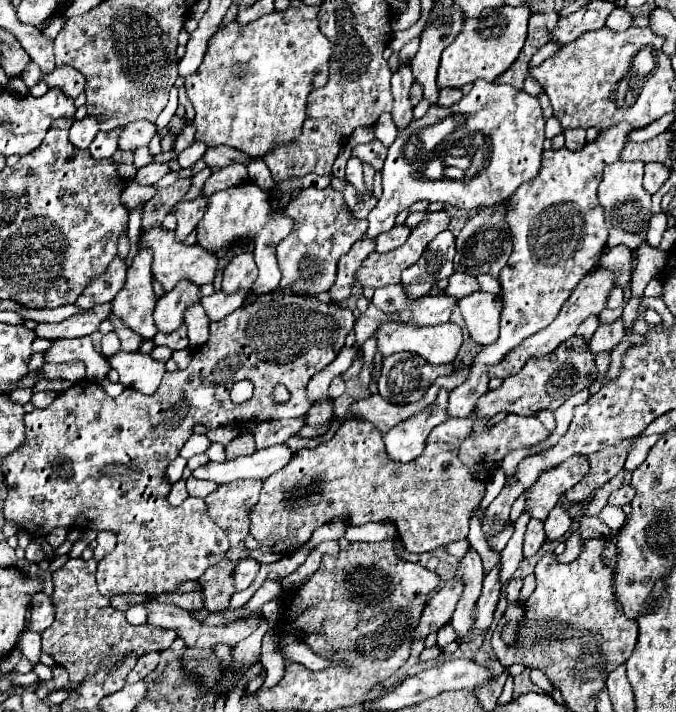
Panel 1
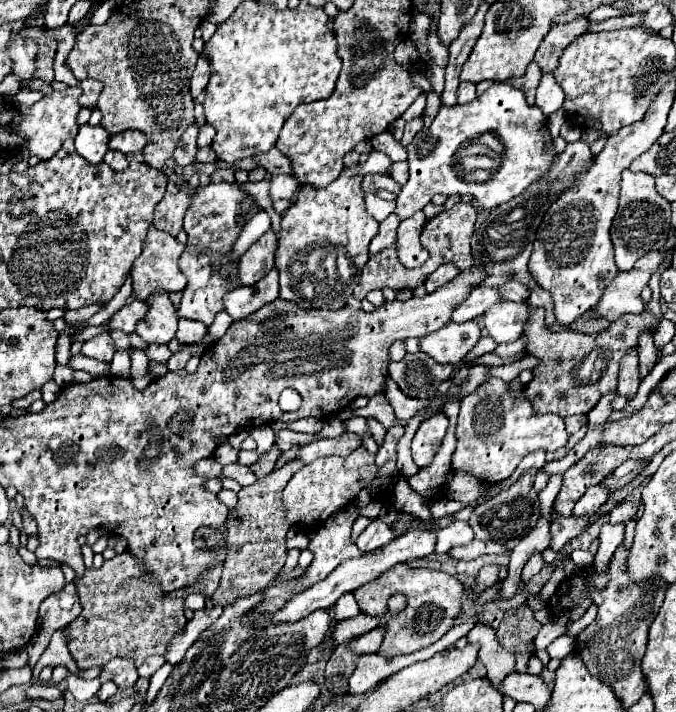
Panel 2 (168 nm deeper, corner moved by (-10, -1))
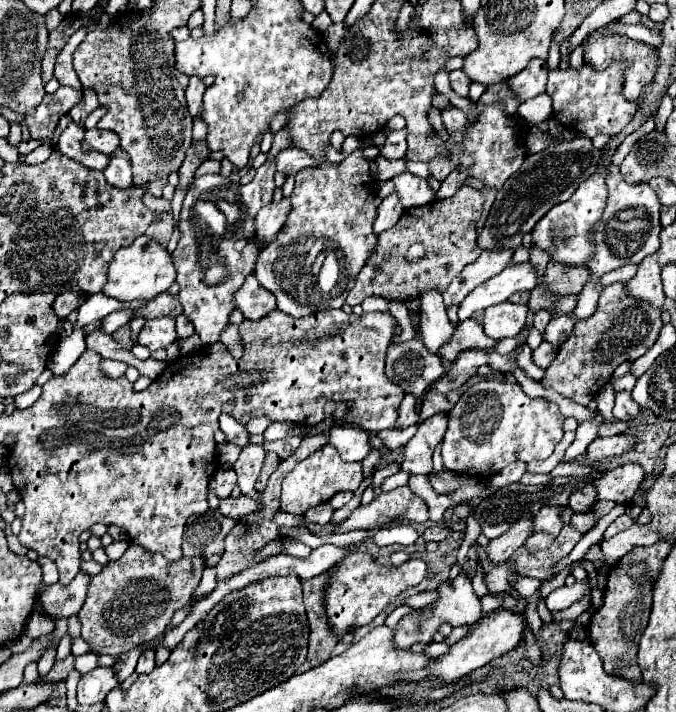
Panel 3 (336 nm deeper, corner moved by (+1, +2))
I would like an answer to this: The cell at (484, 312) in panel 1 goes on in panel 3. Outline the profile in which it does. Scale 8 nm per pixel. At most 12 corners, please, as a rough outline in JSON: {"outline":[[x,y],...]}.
{"outline":[[502,302],[482,322],[494,340],[516,338],[528,306]]}

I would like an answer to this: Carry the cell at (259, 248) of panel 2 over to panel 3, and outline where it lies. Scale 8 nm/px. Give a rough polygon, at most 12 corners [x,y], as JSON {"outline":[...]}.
{"outline":[[290,200],[256,214],[252,236],[264,246],[284,224]]}

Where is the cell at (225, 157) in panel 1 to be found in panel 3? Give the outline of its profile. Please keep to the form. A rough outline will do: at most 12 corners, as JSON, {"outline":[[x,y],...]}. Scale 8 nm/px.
{"outline":[[298,148],[276,156],[276,170],[294,176],[314,160]]}

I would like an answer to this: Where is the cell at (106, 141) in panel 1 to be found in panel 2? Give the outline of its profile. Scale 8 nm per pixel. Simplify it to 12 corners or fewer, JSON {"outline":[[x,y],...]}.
{"outline":[[109,151],[105,163],[113,171],[125,171],[129,159],[121,151]]}

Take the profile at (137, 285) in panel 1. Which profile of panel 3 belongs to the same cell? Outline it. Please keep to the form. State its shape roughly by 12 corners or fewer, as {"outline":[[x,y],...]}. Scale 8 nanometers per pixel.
{"outline":[[170,316],[146,320],[138,344],[148,350],[176,342]]}

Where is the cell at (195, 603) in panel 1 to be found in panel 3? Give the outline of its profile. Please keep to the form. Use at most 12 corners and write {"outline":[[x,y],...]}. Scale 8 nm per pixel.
{"outline":[[208,510],[184,532],[184,554],[214,568],[236,520]]}

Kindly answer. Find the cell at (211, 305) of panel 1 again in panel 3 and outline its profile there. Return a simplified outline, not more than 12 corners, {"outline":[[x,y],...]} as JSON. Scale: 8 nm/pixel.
{"outline":[[256,276],[236,290],[236,310],[258,320],[276,308],[272,292]]}

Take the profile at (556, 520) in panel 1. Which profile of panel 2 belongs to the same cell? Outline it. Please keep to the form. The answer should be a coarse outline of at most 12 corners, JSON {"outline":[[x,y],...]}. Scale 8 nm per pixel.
{"outline":[[603,483],[589,487],[575,505],[573,515],[591,515],[607,499]]}

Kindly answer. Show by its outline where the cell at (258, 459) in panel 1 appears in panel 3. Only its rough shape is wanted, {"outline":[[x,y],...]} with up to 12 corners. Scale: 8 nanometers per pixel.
{"outline":[[334,424],[328,444],[344,460],[362,462],[370,434],[358,426]]}

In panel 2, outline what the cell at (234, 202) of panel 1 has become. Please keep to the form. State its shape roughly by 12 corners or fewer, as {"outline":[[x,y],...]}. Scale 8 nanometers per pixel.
{"outline":[[291,175],[270,180],[270,198],[289,200],[301,185]]}

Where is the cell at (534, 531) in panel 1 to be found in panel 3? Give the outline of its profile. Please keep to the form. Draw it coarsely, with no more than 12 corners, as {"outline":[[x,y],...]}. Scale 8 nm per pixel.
{"outline":[[572,514],[570,528],[588,532],[594,526],[594,514]]}

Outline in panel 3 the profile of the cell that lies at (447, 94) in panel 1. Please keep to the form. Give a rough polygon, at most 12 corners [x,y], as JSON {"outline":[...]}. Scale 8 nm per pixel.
{"outline":[[460,70],[450,72],[452,90],[468,98],[470,78]]}

